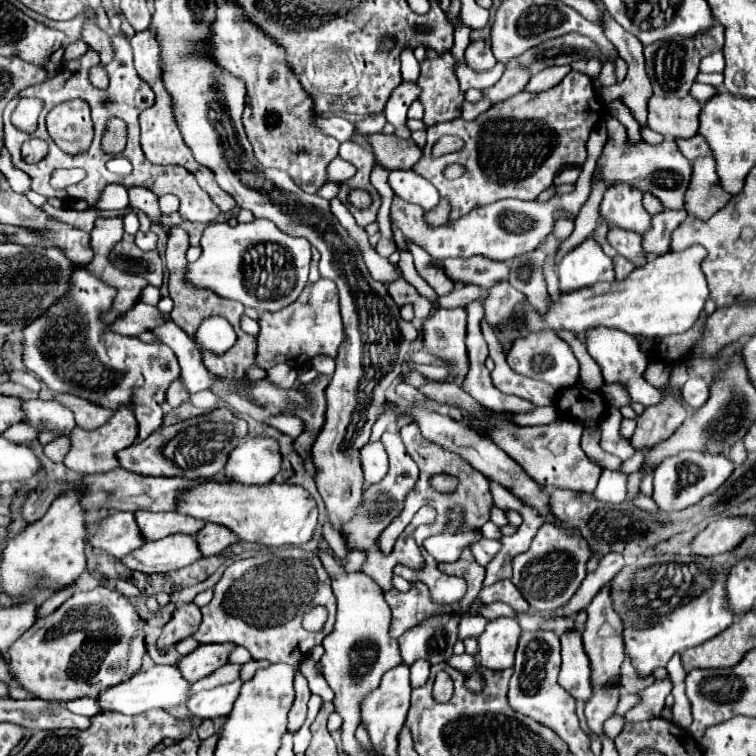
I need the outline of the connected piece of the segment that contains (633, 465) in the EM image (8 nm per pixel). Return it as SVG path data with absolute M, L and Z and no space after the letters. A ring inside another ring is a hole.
M652 448L638 450L630 460L624 461L618 470L624 472L626 475L632 474L632 472L638 472L638 470L640 470L640 466L642 466L642 462L644 462L644 458L646 458L646 454L648 454L650 450L652 450ZM628 470L632 470L632 472L628 472Z

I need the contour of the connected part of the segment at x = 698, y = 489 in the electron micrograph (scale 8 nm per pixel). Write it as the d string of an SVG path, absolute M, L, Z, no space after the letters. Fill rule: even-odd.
M680 452L676 456L670 456L660 462L660 466L654 472L654 502L660 510L682 510L688 506L694 506L704 494L714 492L720 488L728 476L732 474L734 464L724 454L710 454L710 452Z

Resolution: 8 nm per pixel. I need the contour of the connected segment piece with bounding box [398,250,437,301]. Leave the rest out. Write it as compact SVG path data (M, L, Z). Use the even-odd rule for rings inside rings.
M400 251L400 261L398 267L401 271L404 279L412 284L417 291L427 297L429 300L434 301L437 298L436 292L431 288L431 286L417 273L413 256L409 251Z

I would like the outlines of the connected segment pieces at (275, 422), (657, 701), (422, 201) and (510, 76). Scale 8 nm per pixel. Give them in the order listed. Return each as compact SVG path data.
M274 414L274 416L266 418L264 424L276 428L278 432L282 432L282 434L286 434L286 436L290 436L290 438L296 438L296 436L304 430L302 420L296 418L296 416L292 416L292 414L290 414L290 416L288 416L288 414Z
M656 680L652 686L644 688L640 692L640 702L626 712L626 716L624 716L626 724L659 717L660 712L664 710L664 700L670 694L670 690L672 690L670 680Z
M412 170L390 172L388 184L398 198L410 204L418 204L424 212L430 212L434 206L438 206L438 190L426 178L414 174Z
M510 66L504 70L502 78L498 80L498 84L494 88L490 88L490 92L484 92L492 102L502 102L518 92L524 90L524 86L530 80L530 72L522 66Z

